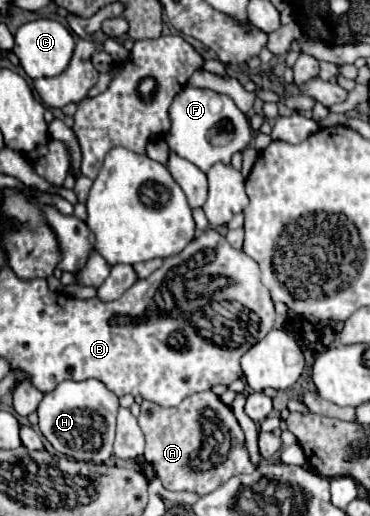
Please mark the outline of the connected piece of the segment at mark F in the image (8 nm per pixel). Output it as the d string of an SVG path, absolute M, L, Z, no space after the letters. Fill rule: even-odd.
M186 85L170 103L168 115L172 121L172 127L166 135L166 143L170 145L176 155L182 159L188 159L192 165L200 167L200 171L208 171L214 163L230 163L232 155L238 151L244 151L252 139L250 123L246 115L234 105L234 101L222 93L210 91L210 89L196 89ZM228 121L232 129L220 131L220 123Z

